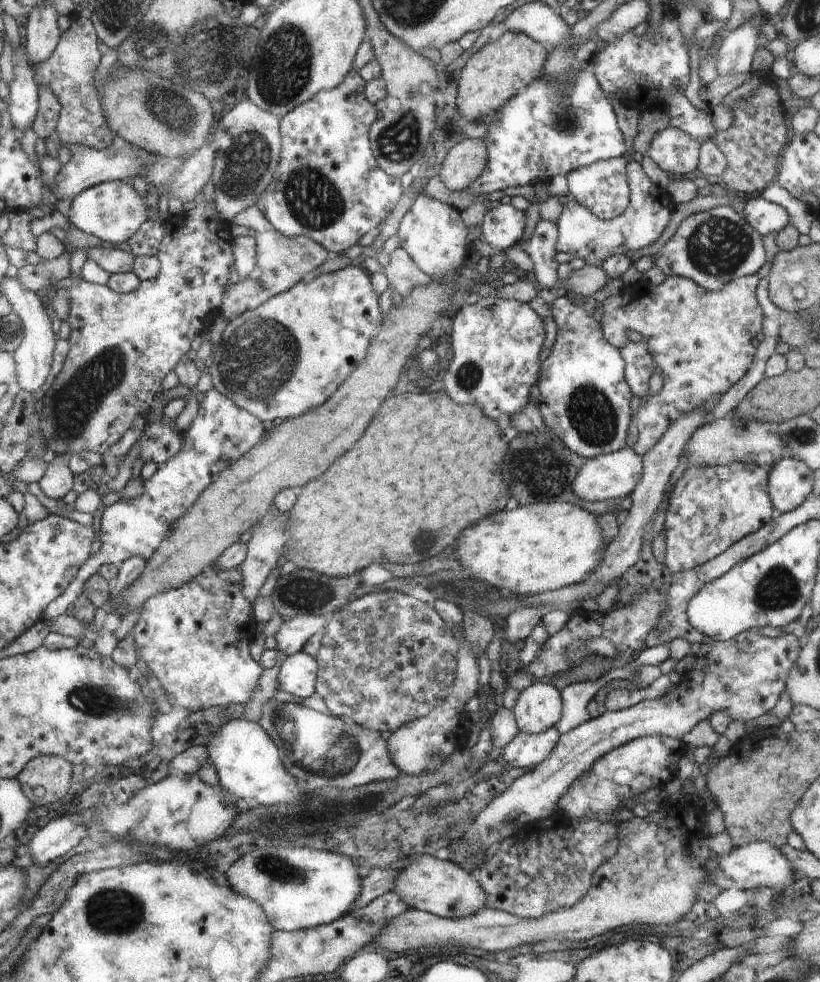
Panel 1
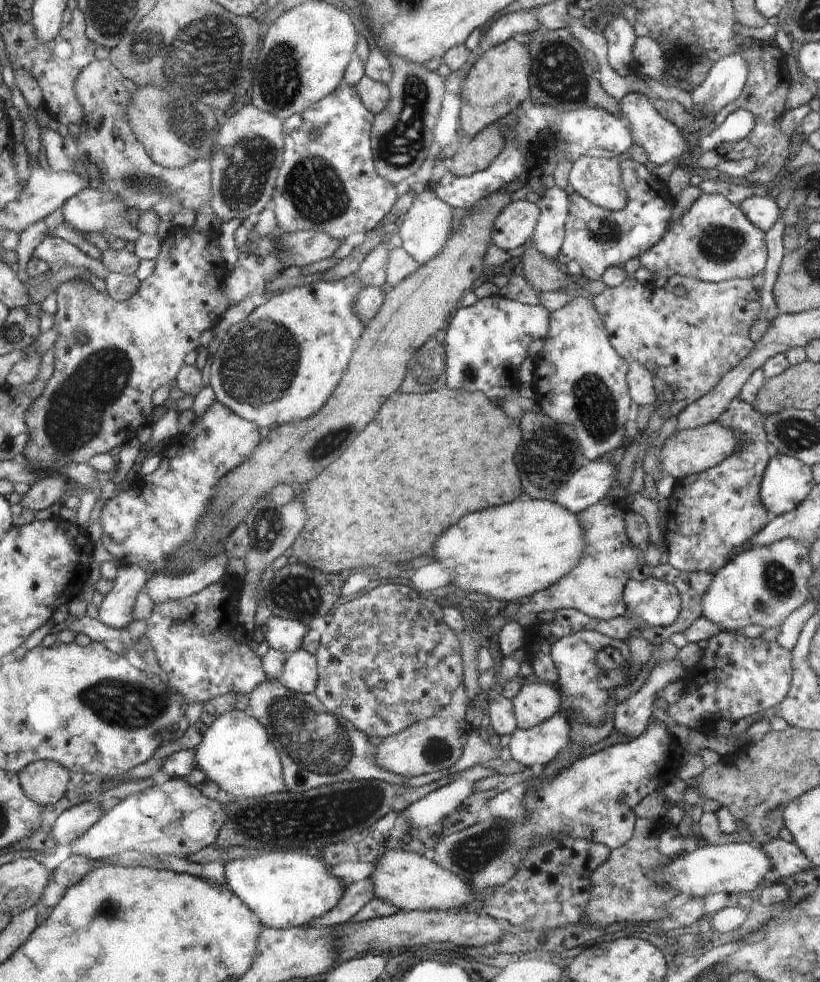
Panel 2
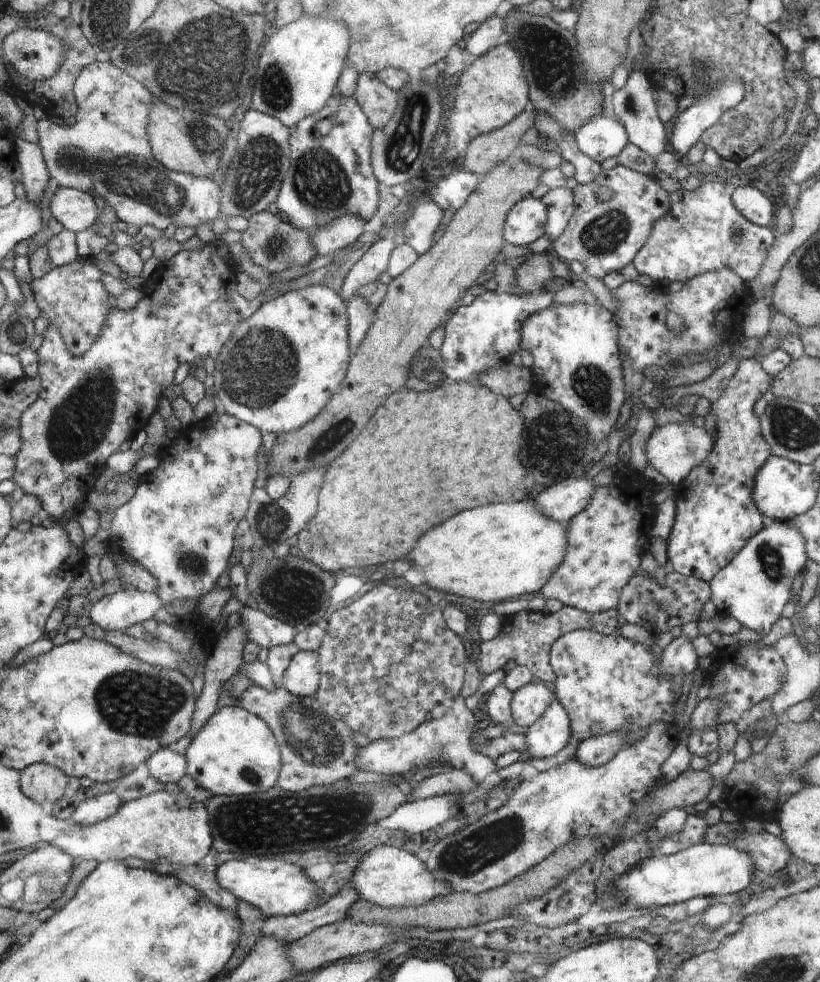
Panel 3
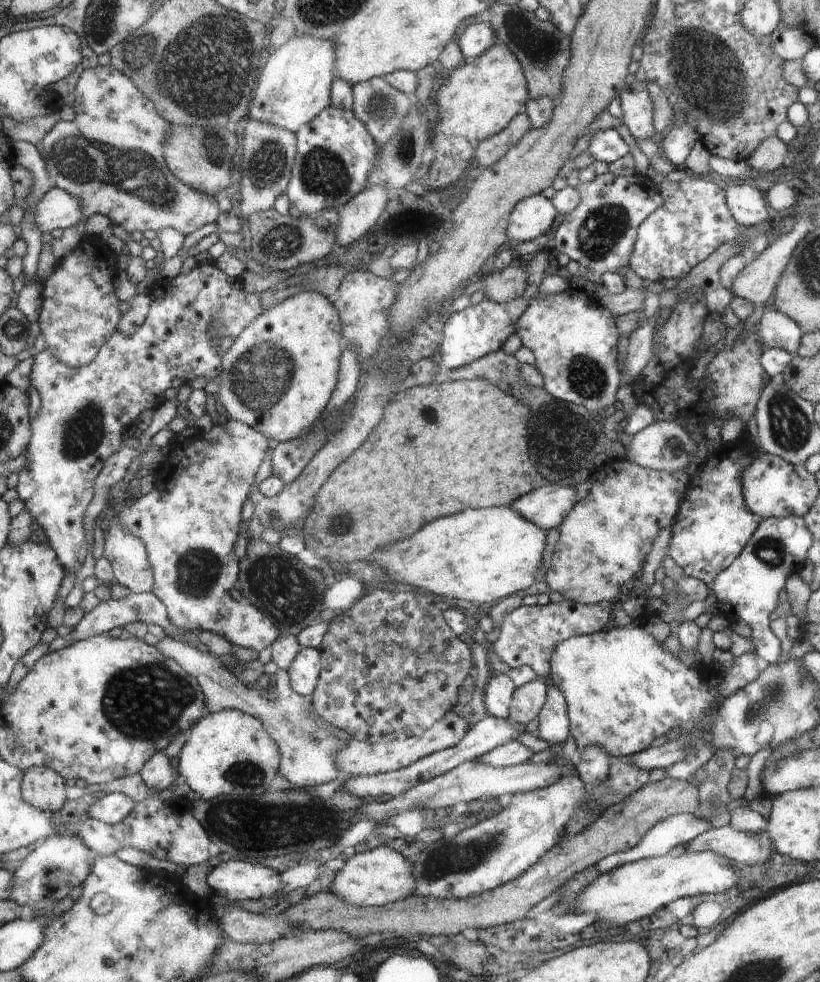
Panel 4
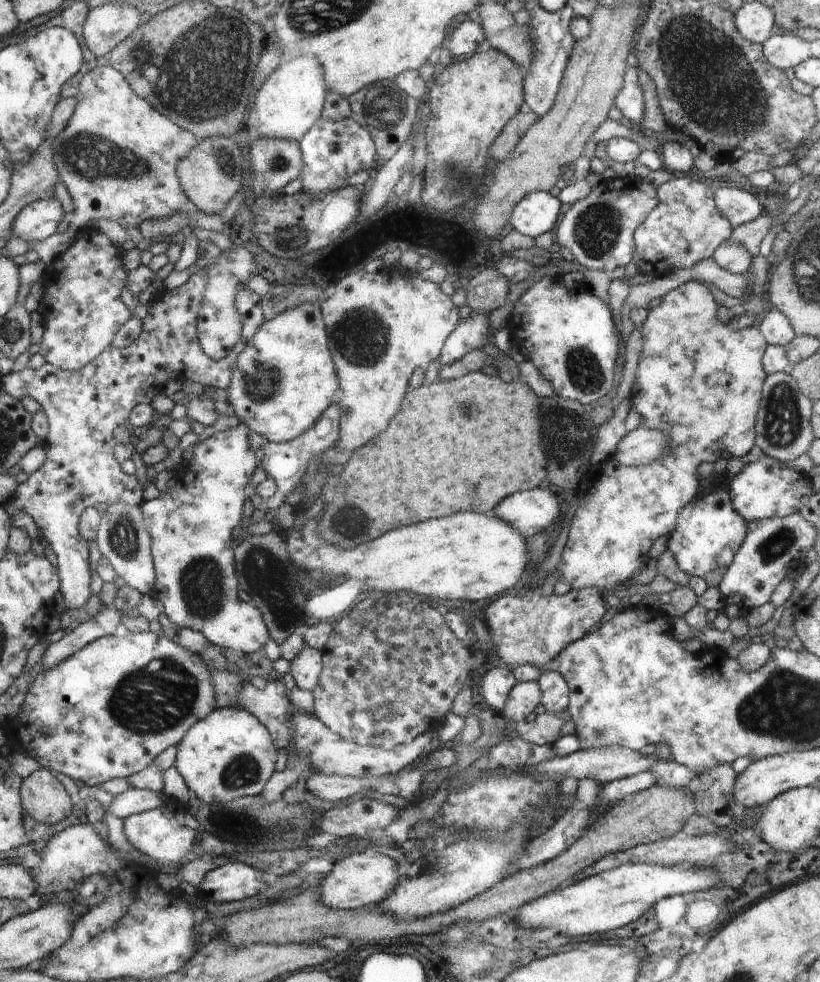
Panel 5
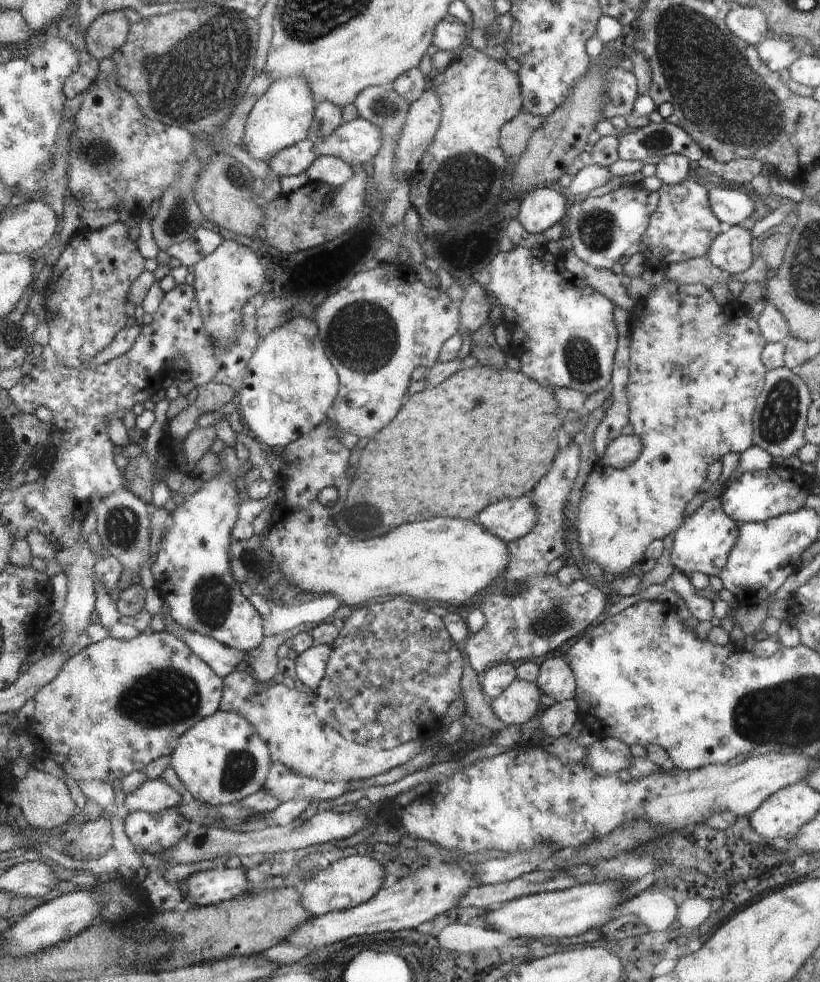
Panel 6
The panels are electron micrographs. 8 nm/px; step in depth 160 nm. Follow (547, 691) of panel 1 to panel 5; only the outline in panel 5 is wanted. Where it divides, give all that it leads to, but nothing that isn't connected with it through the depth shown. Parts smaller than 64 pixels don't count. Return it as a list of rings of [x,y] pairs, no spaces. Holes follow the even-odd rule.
[[[517,682],[512,687],[506,706],[500,713],[514,723],[523,722],[524,718],[534,712],[537,706],[542,703],[542,698],[543,692],[538,682]]]

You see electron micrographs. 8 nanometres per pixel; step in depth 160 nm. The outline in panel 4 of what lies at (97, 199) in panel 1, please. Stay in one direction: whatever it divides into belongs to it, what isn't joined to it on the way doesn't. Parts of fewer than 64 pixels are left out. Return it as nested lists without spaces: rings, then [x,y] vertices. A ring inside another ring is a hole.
[[[52,186],[36,203],[33,215],[34,222],[41,232],[50,234],[56,228],[64,230],[79,223],[82,212],[75,197]]]

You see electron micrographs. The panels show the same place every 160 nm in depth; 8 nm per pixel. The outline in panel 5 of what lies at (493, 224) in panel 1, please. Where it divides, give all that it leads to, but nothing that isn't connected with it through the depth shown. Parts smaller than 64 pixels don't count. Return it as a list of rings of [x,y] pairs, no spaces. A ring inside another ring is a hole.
[[[550,191],[531,192],[514,208],[512,228],[533,237],[548,232],[556,224],[560,208],[560,200],[554,198]]]

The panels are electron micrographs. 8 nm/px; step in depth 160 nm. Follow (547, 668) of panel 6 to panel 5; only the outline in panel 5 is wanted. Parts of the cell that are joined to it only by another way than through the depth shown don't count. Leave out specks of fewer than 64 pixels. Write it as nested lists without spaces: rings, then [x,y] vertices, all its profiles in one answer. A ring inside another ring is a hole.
[[[551,668],[543,670],[537,681],[543,692],[542,705],[550,714],[562,714],[569,706],[569,688],[566,680]]]

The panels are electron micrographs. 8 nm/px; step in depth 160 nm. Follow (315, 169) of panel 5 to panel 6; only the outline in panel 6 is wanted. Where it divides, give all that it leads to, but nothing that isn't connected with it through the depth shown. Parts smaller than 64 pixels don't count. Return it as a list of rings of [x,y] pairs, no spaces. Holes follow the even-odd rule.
[[[360,118],[341,123],[325,139],[311,137],[315,144],[316,154],[332,155],[341,158],[349,165],[370,162],[383,146],[383,132],[378,125]]]

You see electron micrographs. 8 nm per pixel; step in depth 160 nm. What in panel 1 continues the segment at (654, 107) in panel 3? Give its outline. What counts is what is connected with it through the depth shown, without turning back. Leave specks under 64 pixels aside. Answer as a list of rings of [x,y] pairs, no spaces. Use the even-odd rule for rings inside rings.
[[[674,127],[658,131],[645,152],[662,170],[670,174],[690,174],[699,166],[699,148],[704,141],[693,139]]]

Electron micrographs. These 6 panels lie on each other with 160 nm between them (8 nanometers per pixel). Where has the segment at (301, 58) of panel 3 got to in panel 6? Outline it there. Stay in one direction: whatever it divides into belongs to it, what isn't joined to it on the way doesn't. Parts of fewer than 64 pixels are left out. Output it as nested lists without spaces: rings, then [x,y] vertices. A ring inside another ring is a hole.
[[[278,80],[263,94],[247,116],[242,144],[256,160],[268,163],[275,155],[294,144],[311,137],[310,128],[315,118],[315,99],[306,80]]]

